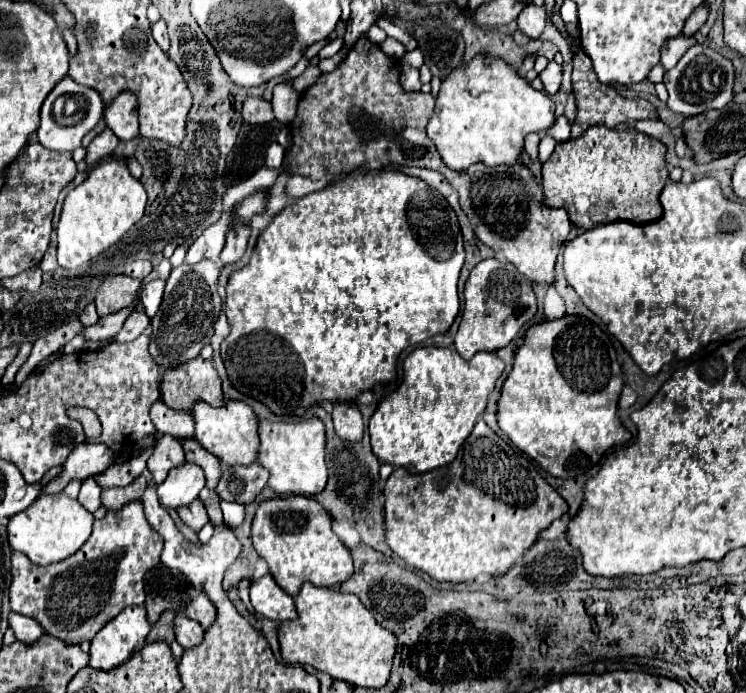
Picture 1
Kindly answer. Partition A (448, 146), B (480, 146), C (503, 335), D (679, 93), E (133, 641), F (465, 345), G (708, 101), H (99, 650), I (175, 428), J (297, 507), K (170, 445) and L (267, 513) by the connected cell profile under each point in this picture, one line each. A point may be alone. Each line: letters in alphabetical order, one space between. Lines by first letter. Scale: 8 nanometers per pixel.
A B
C F
D G
E H
I
J L
K

